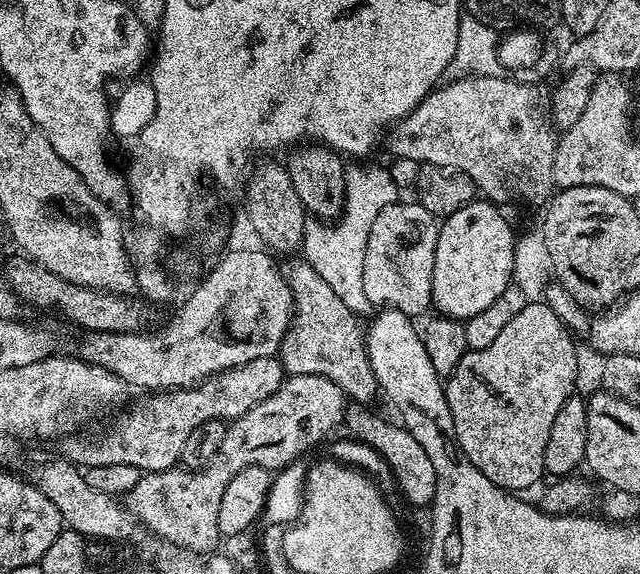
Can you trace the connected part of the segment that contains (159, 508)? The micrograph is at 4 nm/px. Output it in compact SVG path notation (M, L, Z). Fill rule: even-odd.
M289 375L279 387L279 391L275 391L275 395L271 395L267 399L263 399L263 403L255 403L255 407L251 407L251 411L247 411L242 417L237 418L228 426L226 437L223 439L222 446L219 447L218 453L210 459L208 465L202 469L189 469L186 467L174 467L167 471L159 471L158 473L146 473L140 479L139 483L135 483L135 487L131 487L131 491L124 498L123 504L128 509L131 516L140 521L154 537L164 539L168 544L175 545L179 549L188 549L190 553L212 553L218 548L219 542L222 540L219 531L219 503L223 500L223 491L227 491L227 483L231 483L231 479L235 479L239 475L239 471L243 471L252 465L258 465L270 471L280 471L286 465L296 462L301 457L300 453L308 451L312 445L317 445L321 441L321 437L325 437L332 431L336 425L340 426L345 420L345 411L347 408L347 398L344 391L335 383L331 383L331 379L320 377L319 375Z

